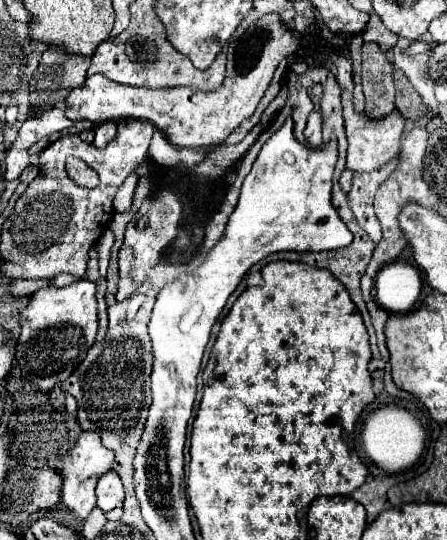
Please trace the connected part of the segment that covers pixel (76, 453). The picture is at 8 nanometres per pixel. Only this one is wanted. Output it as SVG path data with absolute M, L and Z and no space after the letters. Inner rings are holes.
M83 432L77 438L75 446L71 448L69 456L65 458L63 468L61 468L61 476L63 476L61 500L79 518L85 520L89 516L89 512L95 508L95 484L97 484L99 476L103 476L107 470L111 470L111 462L113 462L113 452L101 444L101 438L95 432Z

